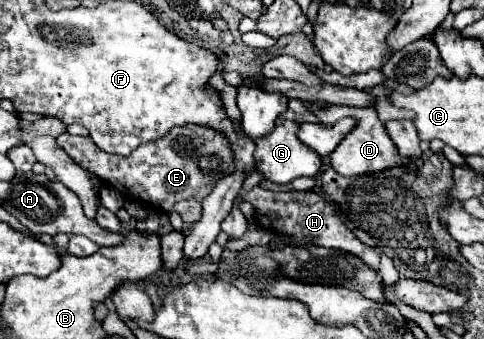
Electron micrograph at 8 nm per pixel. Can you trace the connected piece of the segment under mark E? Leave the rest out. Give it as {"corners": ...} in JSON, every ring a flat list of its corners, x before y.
{"corners":[[193,124,173,128,163,138,139,146,129,156,107,154,91,138,71,136,67,132,57,138,57,144,81,168,99,176,123,196,149,202,155,208,175,208,185,224,193,224,201,218,201,202,213,190,215,182,235,172,229,140,211,128]]}

